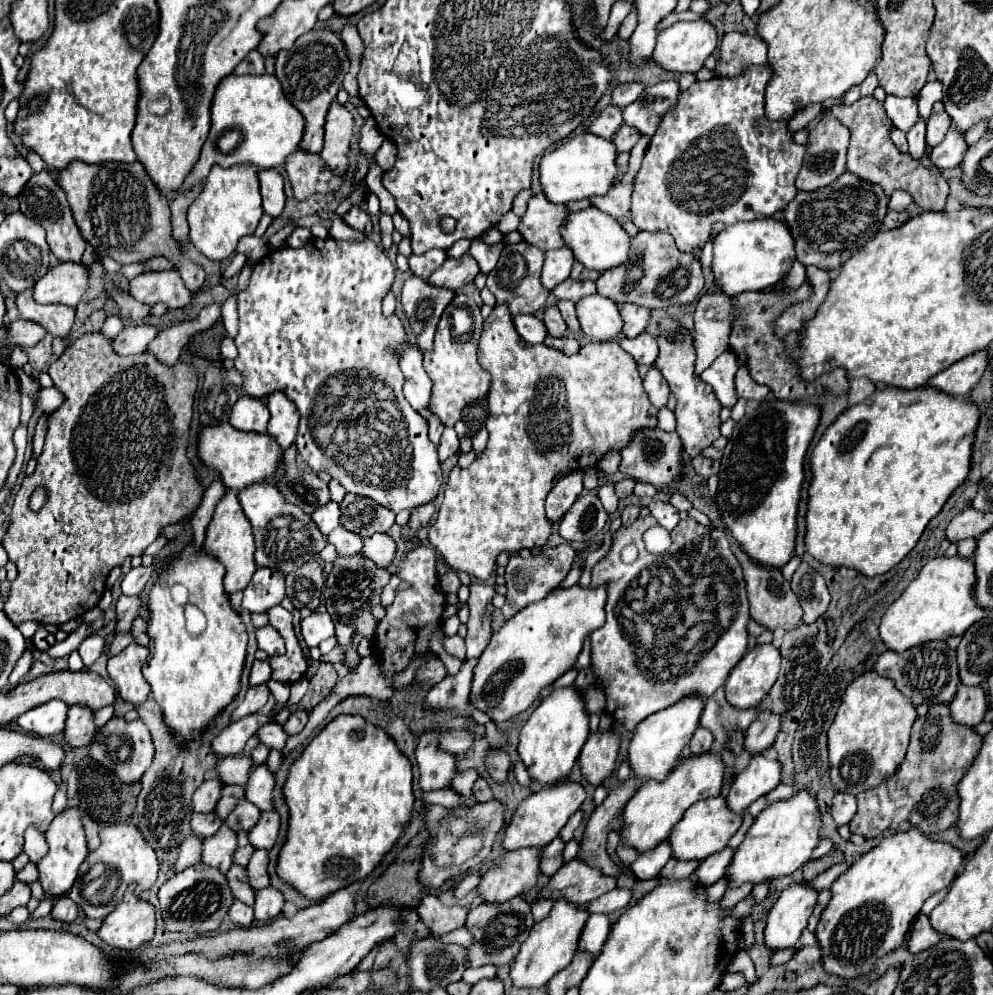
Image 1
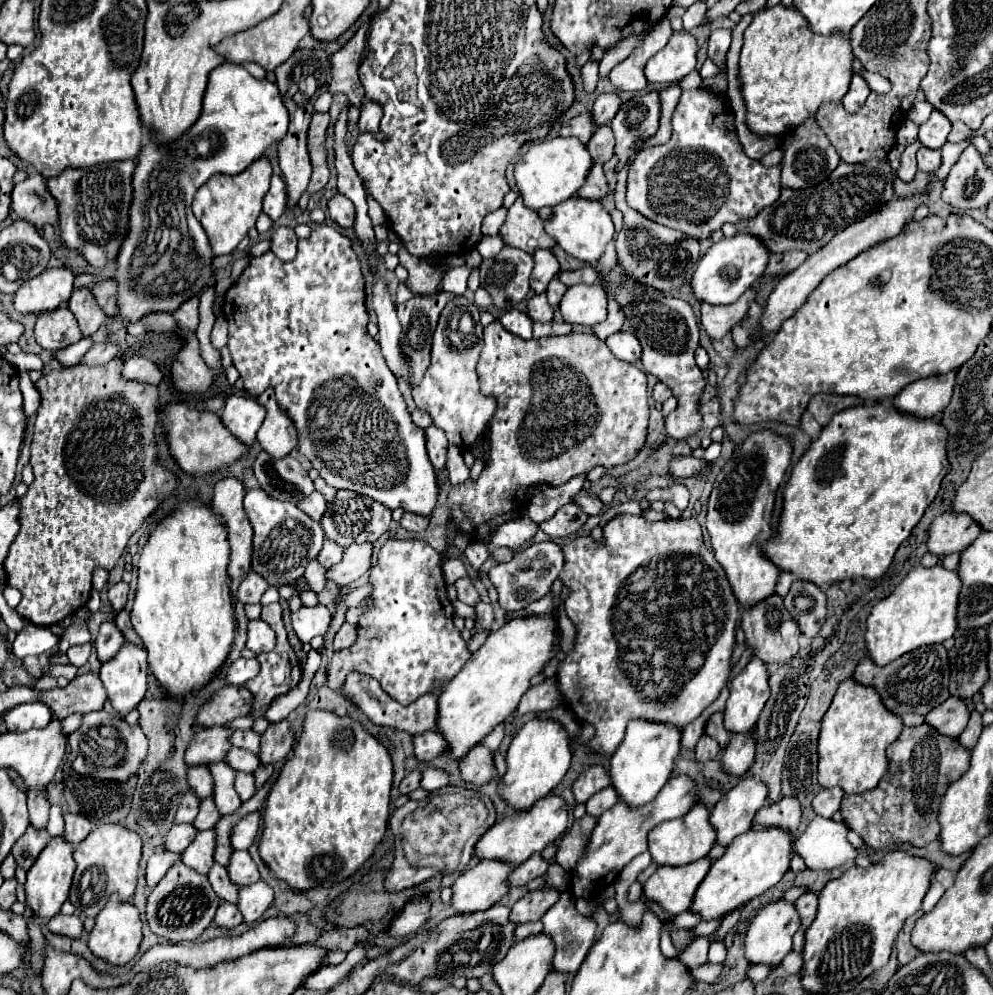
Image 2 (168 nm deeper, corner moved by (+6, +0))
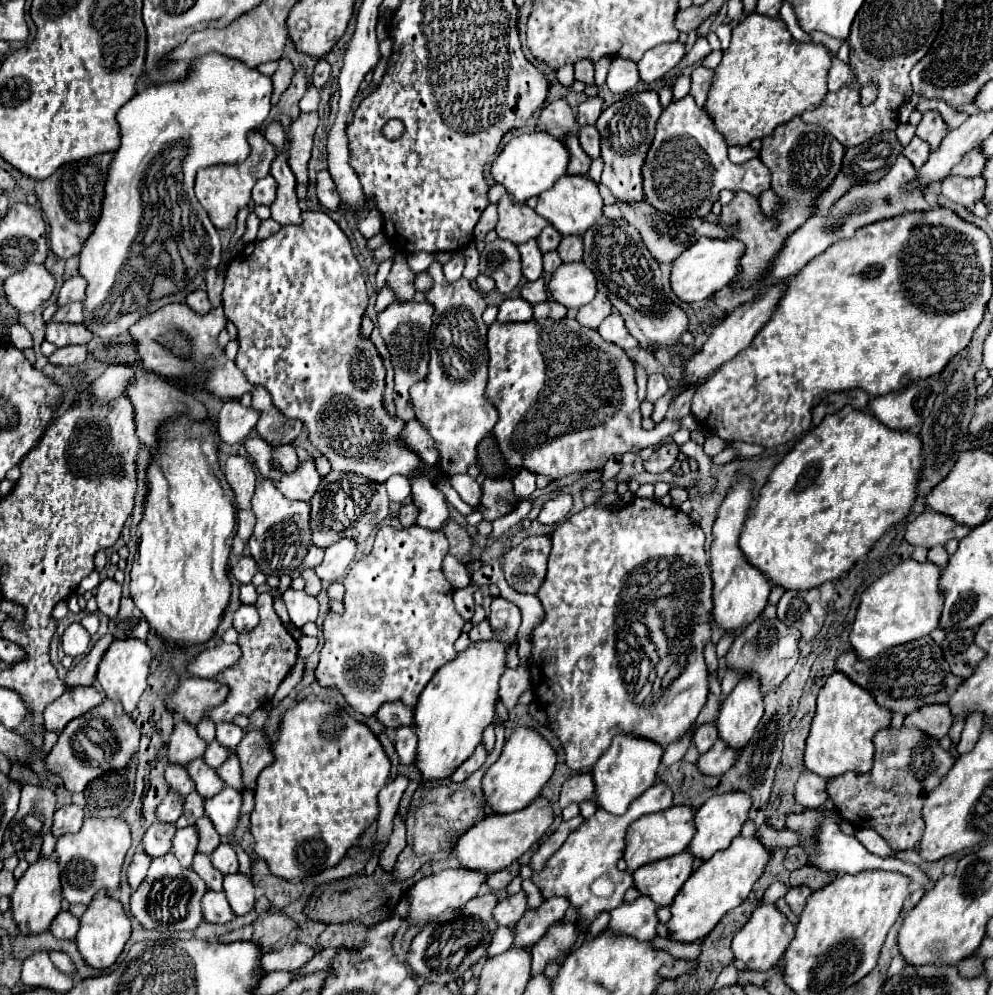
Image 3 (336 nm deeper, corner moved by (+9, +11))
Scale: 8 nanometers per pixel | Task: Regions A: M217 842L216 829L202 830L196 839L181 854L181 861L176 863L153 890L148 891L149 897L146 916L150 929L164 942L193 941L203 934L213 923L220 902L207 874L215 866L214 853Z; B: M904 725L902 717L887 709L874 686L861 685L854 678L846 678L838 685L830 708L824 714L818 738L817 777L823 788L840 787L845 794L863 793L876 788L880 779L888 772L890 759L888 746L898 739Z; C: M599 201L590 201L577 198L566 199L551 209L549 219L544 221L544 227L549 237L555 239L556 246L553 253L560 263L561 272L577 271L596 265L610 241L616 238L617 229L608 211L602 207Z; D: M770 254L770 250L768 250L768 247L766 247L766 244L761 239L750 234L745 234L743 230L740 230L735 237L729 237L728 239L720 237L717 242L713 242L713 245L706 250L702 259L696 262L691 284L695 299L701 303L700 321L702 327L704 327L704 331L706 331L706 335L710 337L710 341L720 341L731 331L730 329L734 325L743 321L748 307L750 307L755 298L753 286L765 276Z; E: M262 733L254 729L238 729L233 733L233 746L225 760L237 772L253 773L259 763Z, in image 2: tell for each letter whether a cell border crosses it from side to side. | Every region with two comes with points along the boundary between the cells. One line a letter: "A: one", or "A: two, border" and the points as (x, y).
A: two, border (181, 859), (187, 866), (206, 875)
B: one
C: two, border (557, 243), (569, 256), (577, 258), (586, 264)
D: two, border (752, 288), (747, 289), (731, 303), (711, 304), (705, 301), (700, 302)
E: two, border (232, 746), (250, 750), (258, 755)

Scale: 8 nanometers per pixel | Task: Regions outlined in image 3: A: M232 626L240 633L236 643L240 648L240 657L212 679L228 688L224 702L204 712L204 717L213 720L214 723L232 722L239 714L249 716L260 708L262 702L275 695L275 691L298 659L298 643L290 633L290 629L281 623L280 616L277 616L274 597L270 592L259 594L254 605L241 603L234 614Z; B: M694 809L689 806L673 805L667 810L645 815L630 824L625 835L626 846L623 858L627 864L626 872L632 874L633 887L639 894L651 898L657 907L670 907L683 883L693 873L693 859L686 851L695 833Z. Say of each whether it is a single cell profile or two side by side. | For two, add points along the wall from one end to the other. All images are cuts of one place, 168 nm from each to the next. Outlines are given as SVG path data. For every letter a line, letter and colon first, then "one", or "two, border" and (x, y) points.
A: two, border (254, 605), (259, 618), (258, 622), (249, 630), (240, 633)
B: two, border (685, 851), (683, 850), (675, 855), (645, 863), (632, 874)

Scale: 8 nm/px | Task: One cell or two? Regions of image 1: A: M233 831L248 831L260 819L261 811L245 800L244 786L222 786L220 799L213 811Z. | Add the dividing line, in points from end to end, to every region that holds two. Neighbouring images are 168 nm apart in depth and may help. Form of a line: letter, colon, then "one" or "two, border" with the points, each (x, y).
A: two, border (244, 800), (240, 801), (229, 812), (225, 821)

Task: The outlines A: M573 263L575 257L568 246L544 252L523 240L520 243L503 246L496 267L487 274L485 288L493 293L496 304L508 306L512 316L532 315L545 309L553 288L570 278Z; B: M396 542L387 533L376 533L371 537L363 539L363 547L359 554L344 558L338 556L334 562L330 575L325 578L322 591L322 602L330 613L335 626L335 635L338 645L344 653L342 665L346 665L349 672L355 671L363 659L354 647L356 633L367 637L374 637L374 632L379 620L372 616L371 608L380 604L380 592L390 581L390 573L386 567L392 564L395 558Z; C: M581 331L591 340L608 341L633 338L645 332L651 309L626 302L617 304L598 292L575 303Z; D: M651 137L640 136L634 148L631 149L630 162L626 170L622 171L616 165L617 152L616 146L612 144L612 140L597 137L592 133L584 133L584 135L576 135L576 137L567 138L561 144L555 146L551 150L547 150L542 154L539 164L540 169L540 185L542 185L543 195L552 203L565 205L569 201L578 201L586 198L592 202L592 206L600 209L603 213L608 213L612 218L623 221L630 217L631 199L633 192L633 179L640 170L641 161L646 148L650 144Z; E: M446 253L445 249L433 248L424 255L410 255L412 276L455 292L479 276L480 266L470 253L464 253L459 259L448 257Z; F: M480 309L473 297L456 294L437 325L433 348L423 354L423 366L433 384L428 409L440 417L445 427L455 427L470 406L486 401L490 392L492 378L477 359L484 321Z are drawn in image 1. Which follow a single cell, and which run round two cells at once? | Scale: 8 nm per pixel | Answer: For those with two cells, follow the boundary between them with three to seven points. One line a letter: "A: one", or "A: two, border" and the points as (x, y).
A: two, border (545, 252), (539, 281), (550, 291)
B: two, border (359, 554), (368, 558), (377, 566), (385, 568)
C: two, border (618, 304), (622, 321), (621, 336)
D: two, border (620, 172), (603, 194), (594, 194), (590, 198)
E: two, border (448, 257), (436, 269), (427, 280)
F: one

